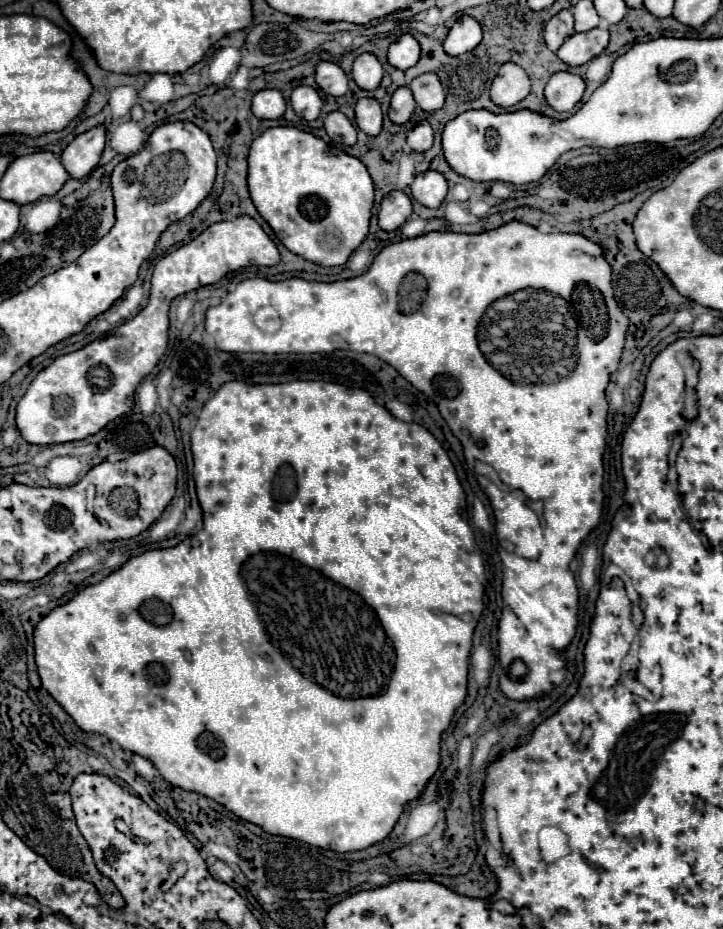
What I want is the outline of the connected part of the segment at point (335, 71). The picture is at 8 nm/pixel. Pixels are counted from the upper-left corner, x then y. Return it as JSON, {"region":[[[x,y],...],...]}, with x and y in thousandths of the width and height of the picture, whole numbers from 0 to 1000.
{"region":[[[443,67],[437,71],[437,90],[456,103],[476,103],[481,99],[481,84],[462,67]]]}

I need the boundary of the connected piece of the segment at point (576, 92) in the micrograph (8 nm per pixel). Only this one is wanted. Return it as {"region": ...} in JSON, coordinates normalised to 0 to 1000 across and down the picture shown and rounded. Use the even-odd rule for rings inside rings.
{"region":[[[769,78],[752,95],[755,110],[769,121],[788,121],[802,110],[805,101],[808,101],[808,86],[788,78]]]}

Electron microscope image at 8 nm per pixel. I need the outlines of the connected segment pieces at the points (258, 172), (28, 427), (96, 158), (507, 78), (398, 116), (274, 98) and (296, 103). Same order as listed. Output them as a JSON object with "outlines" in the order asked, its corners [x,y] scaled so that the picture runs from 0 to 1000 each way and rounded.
{"outlines":[[[[385,136],[351,149],[343,166],[343,205],[382,256],[426,282],[473,286],[509,252],[517,198],[506,179],[412,138]]],[[[329,233],[293,241],[266,260],[219,280],[210,297],[205,329],[155,360],[130,366],[113,377],[80,383],[41,411],[22,437],[22,461],[41,478],[80,478],[116,474],[138,465],[158,450],[185,439],[185,422],[199,405],[210,400],[232,372],[235,325],[277,308],[299,306],[321,291],[340,286],[382,286],[387,273],[382,263],[346,233]]],[[[133,136],[111,146],[105,146],[83,166],[83,174],[89,183],[94,183],[97,192],[122,189],[138,174],[141,161],[147,155],[147,138]]],[[[697,69],[678,95],[678,105],[683,112],[694,116],[708,116],[716,110],[722,110],[733,99],[733,86],[728,78],[716,69]]],[[[550,95],[542,101],[542,110],[539,110],[539,116],[537,116],[537,127],[545,133],[559,133],[570,125],[573,116],[575,116],[575,110],[573,110],[573,103],[570,103],[567,95]]],[[[360,97],[349,105],[349,123],[362,129],[390,127],[396,110],[385,97]]],[[[412,93],[404,99],[401,112],[404,112],[407,121],[412,125],[418,125],[420,129],[437,129],[443,125],[443,118],[445,118],[448,110],[445,110],[445,105],[440,103],[440,99],[434,95]]]]}

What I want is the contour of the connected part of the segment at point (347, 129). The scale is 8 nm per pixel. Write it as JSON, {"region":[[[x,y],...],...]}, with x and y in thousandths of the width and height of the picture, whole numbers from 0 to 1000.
{"region":[[[456,121],[448,127],[448,140],[465,155],[476,155],[476,157],[492,155],[492,138],[473,121]]]}

